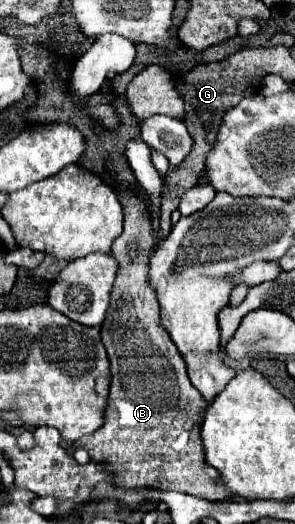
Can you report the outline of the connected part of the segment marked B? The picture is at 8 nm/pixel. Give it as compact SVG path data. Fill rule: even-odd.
M113 182L119 194L119 202L125 210L125 228L121 236L111 246L111 256L117 260L117 278L111 288L111 304L101 324L101 340L107 348L109 362L111 362L111 392L109 404L105 412L105 424L95 434L83 438L75 448L89 448L91 460L99 460L107 464L113 474L115 482L127 488L157 488L157 490L177 490L187 492L207 500L231 500L231 490L219 480L219 472L205 462L205 450L201 442L201 426L199 414L207 406L199 390L189 382L185 362L169 338L167 330L159 324L159 302L155 288L147 280L149 272L149 258L155 252L155 232L151 224L151 214L147 210L145 200L131 190L129 184ZM167 448L167 456L161 452Z

